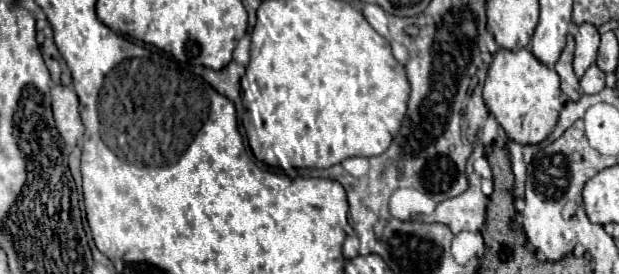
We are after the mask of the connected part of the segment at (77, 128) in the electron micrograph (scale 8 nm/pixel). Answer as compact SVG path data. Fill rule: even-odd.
M53 86L51 88L51 98L53 98L53 116L57 130L61 138L65 140L67 146L77 146L81 136L83 136L83 122L79 116L79 98L73 92L71 86Z

